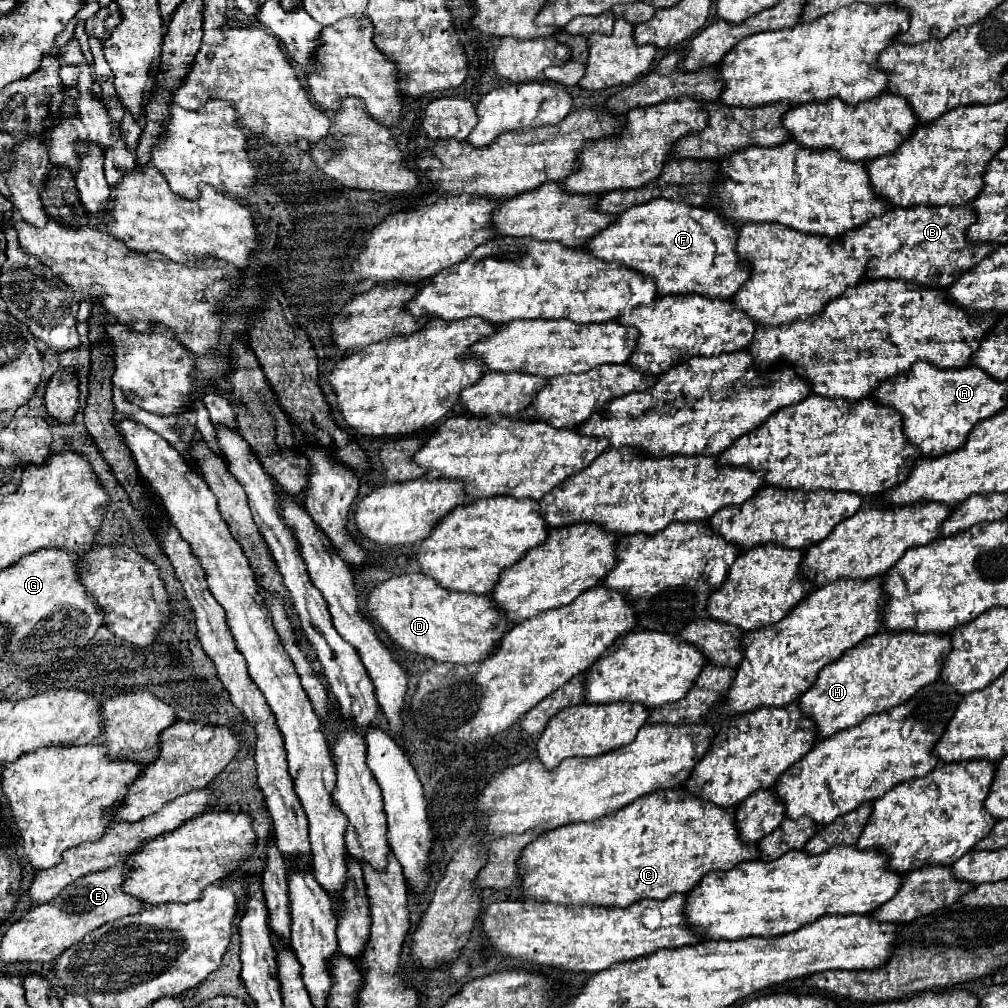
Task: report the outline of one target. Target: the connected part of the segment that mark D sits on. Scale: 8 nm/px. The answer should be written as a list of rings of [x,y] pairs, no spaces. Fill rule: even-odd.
[[[422,573],[392,577],[376,587],[368,597],[368,609],[394,643],[406,651],[418,651],[436,663],[466,665],[482,661],[494,653],[502,635],[510,629],[506,613],[496,607],[490,595],[454,593]]]

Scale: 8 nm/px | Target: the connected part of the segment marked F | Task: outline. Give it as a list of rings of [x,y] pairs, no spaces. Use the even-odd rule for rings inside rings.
[[[652,199],[650,203],[630,207],[628,211],[618,215],[618,219],[608,229],[604,229],[600,235],[588,241],[586,249],[602,261],[622,261],[634,271],[654,277],[660,295],[696,293],[710,299],[714,297],[730,299],[750,279],[750,263],[738,255],[736,241],[738,241],[736,225],[730,223],[726,217],[722,217],[718,211],[668,199]]]

